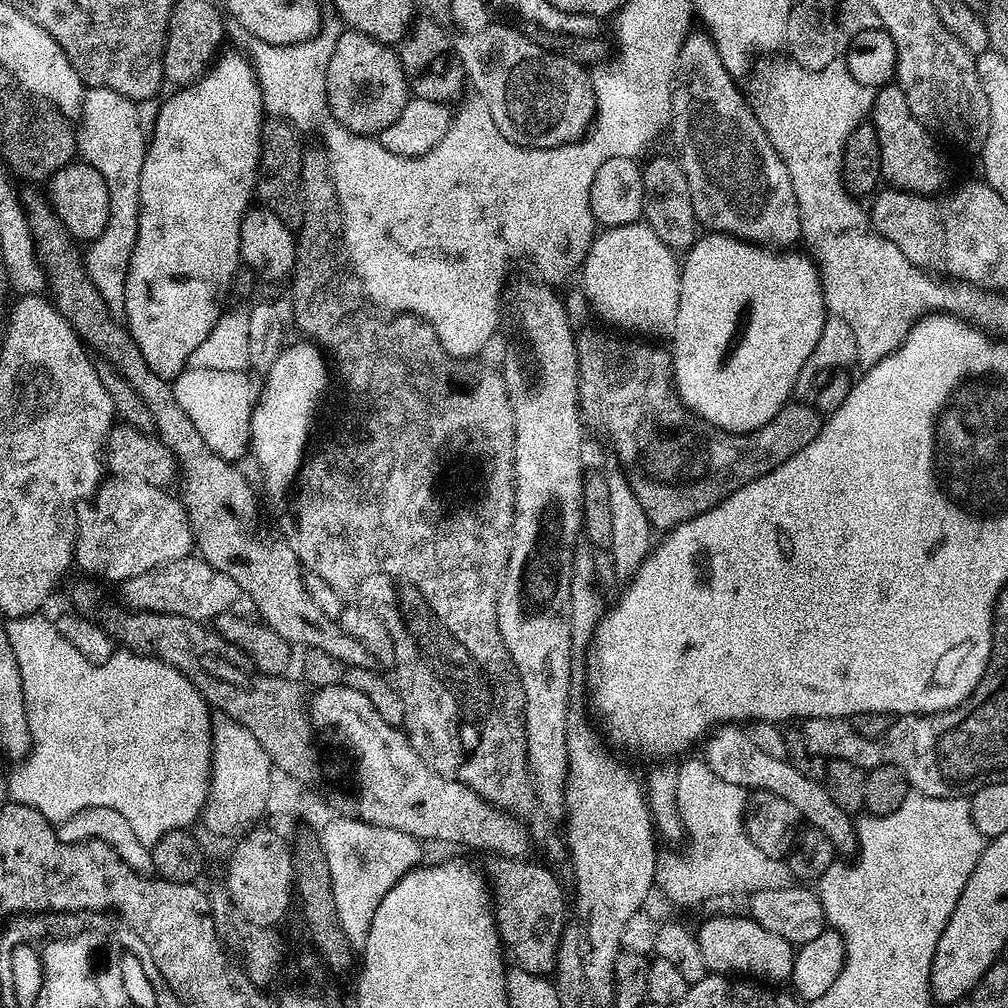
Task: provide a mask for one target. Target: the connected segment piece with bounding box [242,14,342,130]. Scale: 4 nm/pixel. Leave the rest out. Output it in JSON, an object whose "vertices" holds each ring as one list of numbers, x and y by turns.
{"vertices":[[325,15,320,31,315,32,309,38,312,43,312,60,304,60,304,43,267,44,256,36,245,35,243,37,242,48,248,59,252,61,256,80,260,83,265,113,288,120,300,130,319,129,320,123,316,120,304,120,304,68,312,68,312,64,320,64,320,60,316,60,316,56,320,56,320,52,324,52,324,56,334,54,334,46,338,42,341,31,341,21,335,15]]}

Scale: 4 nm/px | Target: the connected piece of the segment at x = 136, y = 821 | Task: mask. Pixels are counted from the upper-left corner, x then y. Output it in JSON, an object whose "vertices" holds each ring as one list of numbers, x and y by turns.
{"vertices":[[44,614,11,617,7,621,6,627,10,646,14,650,14,658,18,658,18,670,22,674,22,694,26,702,28,729,32,735,32,748,19,765,20,773,8,780,9,797,17,804,36,808,56,826,66,818,70,818,70,814,78,814,78,810,86,810,90,806,110,806,110,810,118,810,118,814,122,814,122,818,126,818,126,822,130,822,130,827,134,830,138,842,149,846,156,844,158,838,162,838,170,830,188,828,195,820,197,823,208,802,208,781,212,774,214,716,204,695,188,681,187,677,177,668,167,664,164,660,159,660,156,656,148,656,131,650,113,651,112,657,104,664,90,662,86,658,82,658,82,654,78,654,78,650,74,650,74,646,70,646,70,642,66,642,66,638,62,638,55,623,51,619,48,621]]}

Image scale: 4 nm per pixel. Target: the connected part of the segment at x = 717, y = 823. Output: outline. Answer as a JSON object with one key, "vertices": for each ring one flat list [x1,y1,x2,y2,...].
{"vertices":[[685,759,684,765,679,765,676,774,676,805,678,806,678,814,684,823,684,834,686,837,686,845,688,849,685,852,672,852,669,856,661,855,656,865,656,882,655,887,664,891,664,896,668,900,673,900,676,904,700,904,703,900,712,900,715,896,736,896,739,892,743,894,751,894,758,890,774,890,775,888,787,888,793,883,792,873,788,871,788,865,784,860,775,860,766,854,762,854,762,850,758,850,758,846,754,846,754,842,748,837,746,827,746,792,745,789,734,786,730,782,722,782,722,778,718,778,708,769,703,759,696,760]]}

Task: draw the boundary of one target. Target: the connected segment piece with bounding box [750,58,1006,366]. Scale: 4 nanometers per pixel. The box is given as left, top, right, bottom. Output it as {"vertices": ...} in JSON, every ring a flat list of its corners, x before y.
{"vertices":[[783,59,772,60,762,68,755,69,756,81,752,88,756,93,750,96,750,107,790,174,790,186,794,186,794,198,798,202,802,244,805,244,803,247,820,274,824,307,831,315,842,318,846,326,850,326,854,342,858,342,857,361,861,365,871,366,895,352,900,343,907,340,912,325,921,316,947,314,969,322,976,316,984,316,981,328,992,324,992,308,1004,308,1005,295,995,296,991,291,975,288,973,284,945,283,943,279,934,278,933,273,916,267,910,258,906,258,906,254,902,254,902,250,898,250,898,246,894,246,894,242,874,234,865,205,863,208,860,205,863,203,857,197,848,195,844,189,840,171,846,138,850,138,858,125,865,123,871,113,877,89,854,82,848,73,848,65,843,62,810,70,791,59]]}

